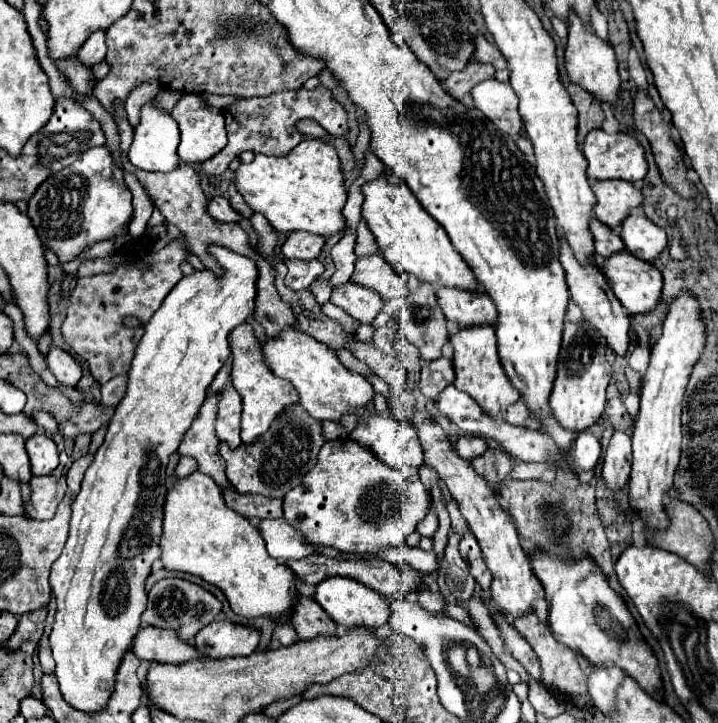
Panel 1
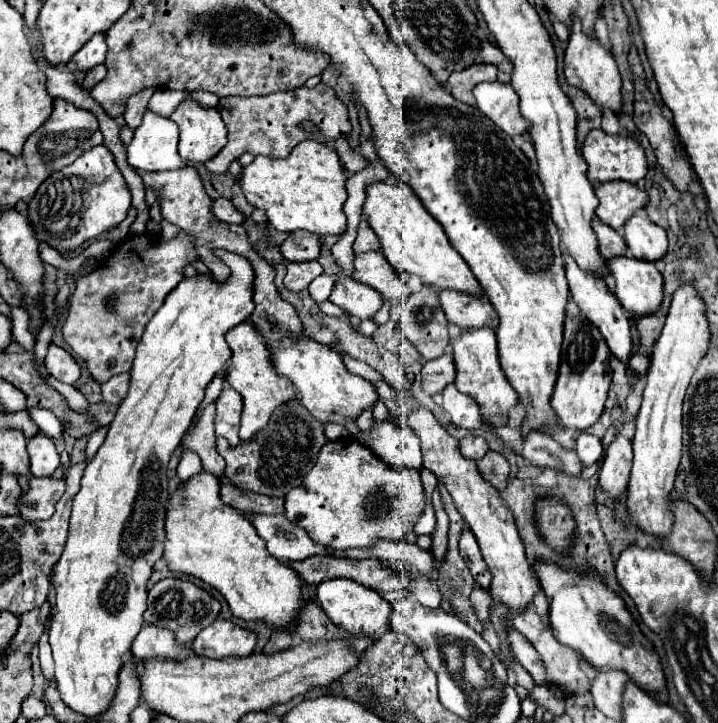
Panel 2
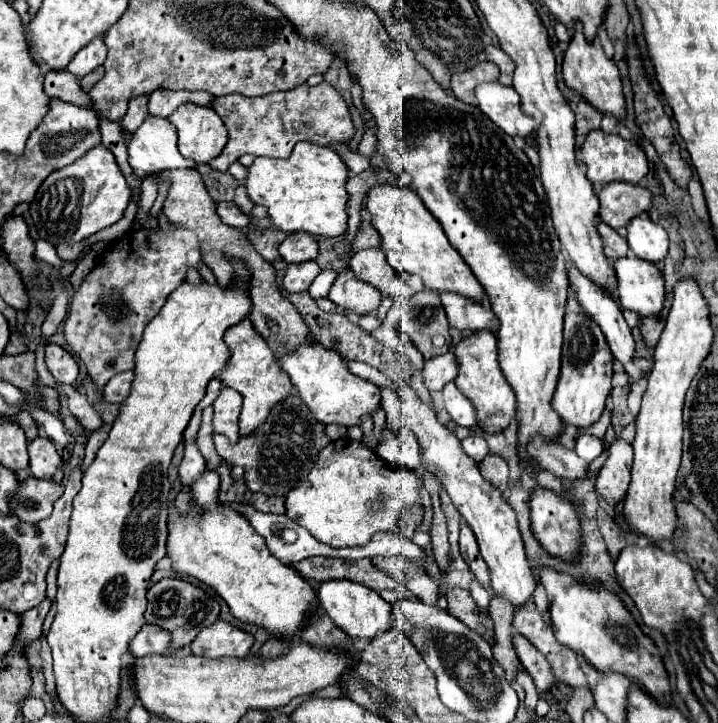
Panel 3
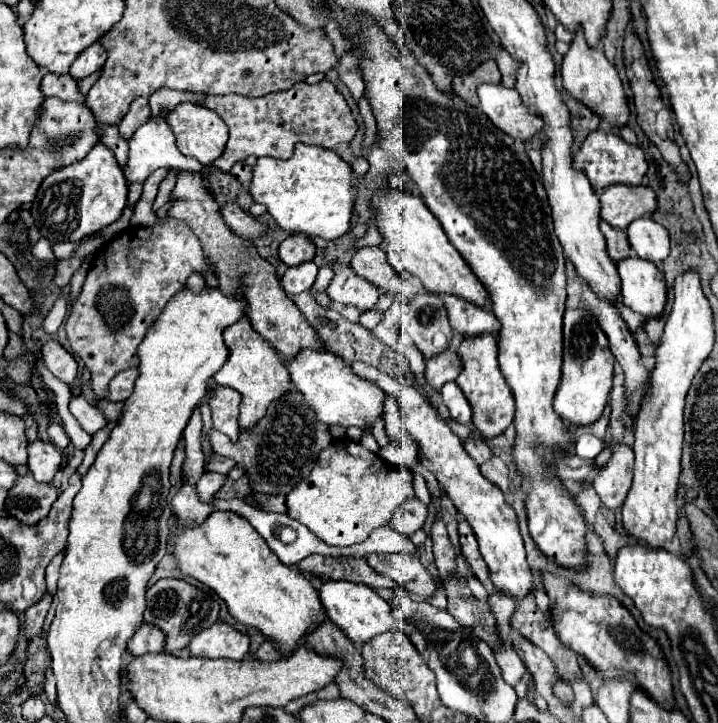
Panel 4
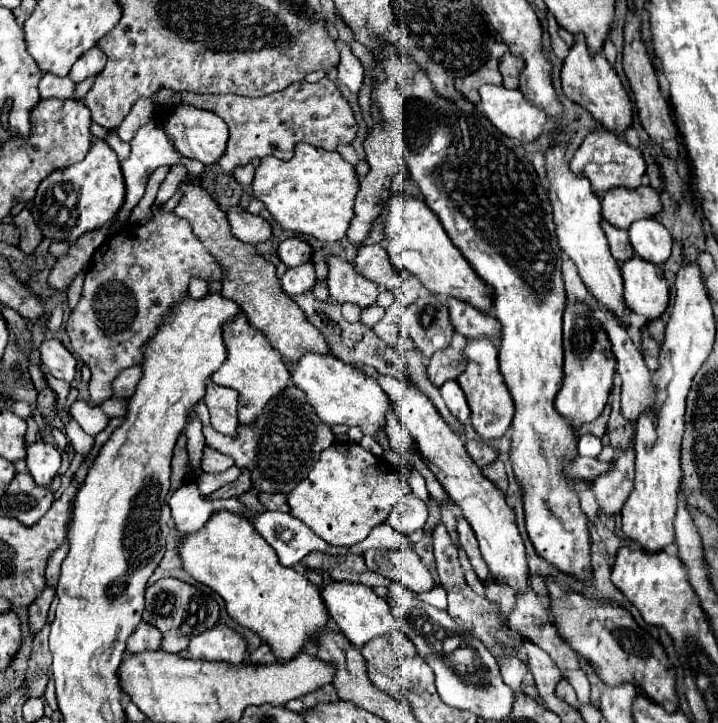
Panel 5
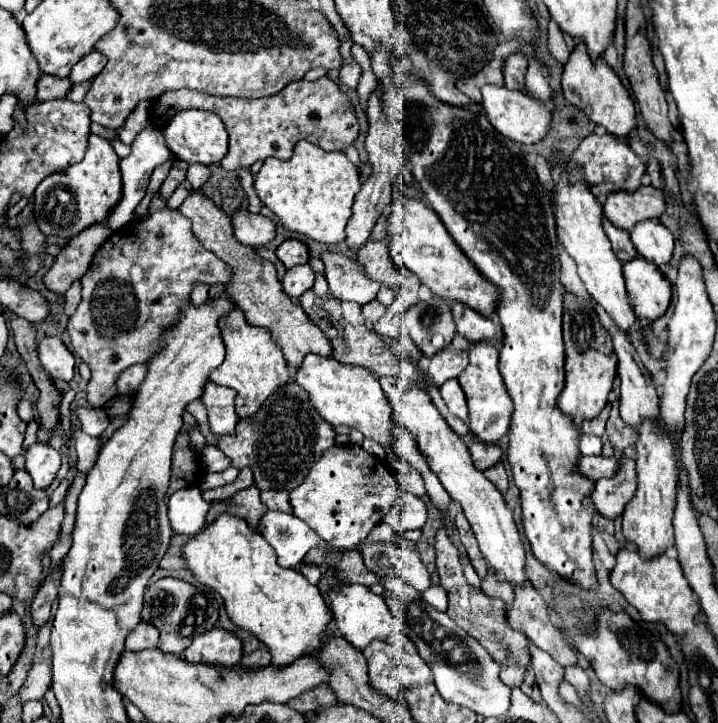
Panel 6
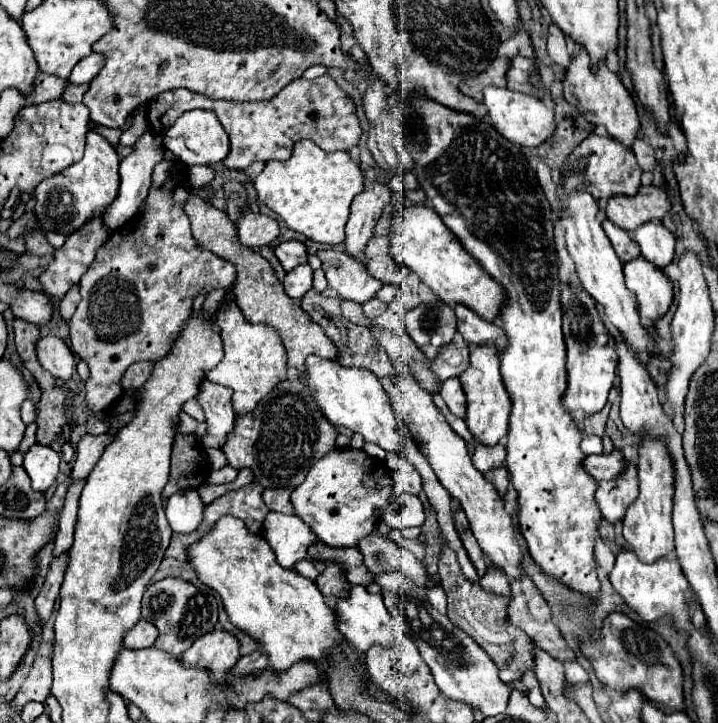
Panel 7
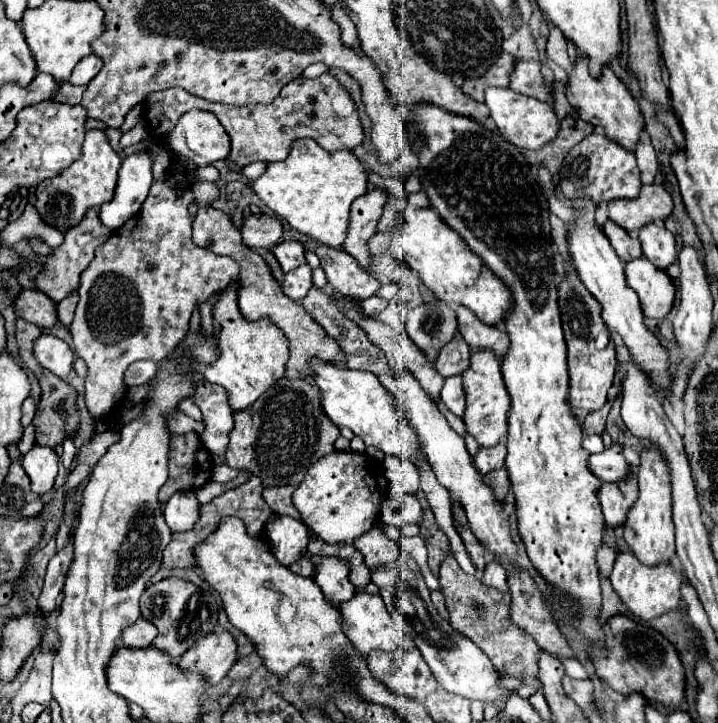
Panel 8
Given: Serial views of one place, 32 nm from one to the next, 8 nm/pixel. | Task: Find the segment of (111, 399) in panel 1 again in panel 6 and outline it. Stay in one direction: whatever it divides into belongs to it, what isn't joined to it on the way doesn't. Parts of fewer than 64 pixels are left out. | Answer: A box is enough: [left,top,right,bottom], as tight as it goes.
[116,364,146,396]

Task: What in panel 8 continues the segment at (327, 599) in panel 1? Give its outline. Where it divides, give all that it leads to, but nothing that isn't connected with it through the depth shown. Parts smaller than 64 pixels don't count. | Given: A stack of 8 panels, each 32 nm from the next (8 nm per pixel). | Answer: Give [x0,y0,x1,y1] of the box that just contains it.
[338,588,402,656]

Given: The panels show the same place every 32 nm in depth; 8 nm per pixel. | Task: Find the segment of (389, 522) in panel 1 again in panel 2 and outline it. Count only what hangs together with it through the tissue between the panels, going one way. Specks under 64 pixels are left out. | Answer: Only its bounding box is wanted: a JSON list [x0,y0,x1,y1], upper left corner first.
[284,436,426,550]

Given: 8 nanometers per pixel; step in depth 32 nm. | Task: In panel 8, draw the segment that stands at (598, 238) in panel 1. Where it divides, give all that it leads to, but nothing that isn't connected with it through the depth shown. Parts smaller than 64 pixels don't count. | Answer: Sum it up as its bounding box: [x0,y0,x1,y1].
[604,220,642,262]

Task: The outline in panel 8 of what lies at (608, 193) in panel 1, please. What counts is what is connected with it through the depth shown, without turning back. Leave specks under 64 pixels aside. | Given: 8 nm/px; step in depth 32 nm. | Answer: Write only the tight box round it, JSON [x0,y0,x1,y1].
[608,184,672,232]

